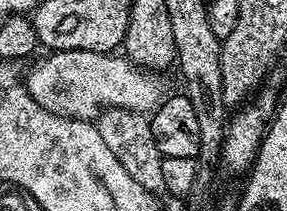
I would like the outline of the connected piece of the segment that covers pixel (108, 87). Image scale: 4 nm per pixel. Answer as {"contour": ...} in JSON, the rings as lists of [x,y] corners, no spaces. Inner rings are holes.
{"contour":[[[56,50],[45,56],[47,58],[30,75],[25,75],[24,81],[36,104],[64,118],[94,120],[103,108],[153,112],[162,105],[168,94],[157,73],[143,70],[129,58],[114,52],[101,54],[87,50]]]}

